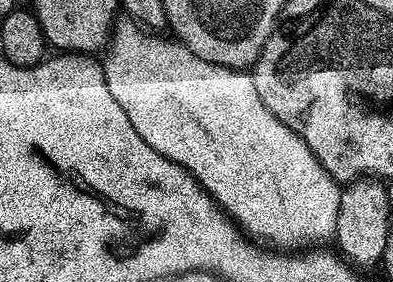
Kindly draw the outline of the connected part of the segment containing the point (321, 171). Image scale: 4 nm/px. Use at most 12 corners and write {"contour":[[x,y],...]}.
{"contour":[[120,24],[103,74],[248,238],[330,242],[340,182],[254,76]]}

